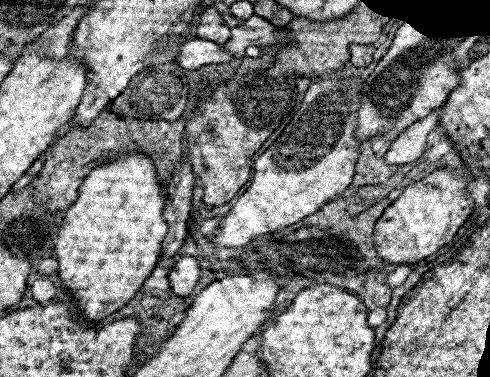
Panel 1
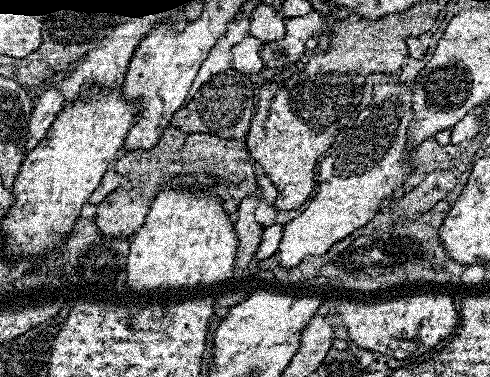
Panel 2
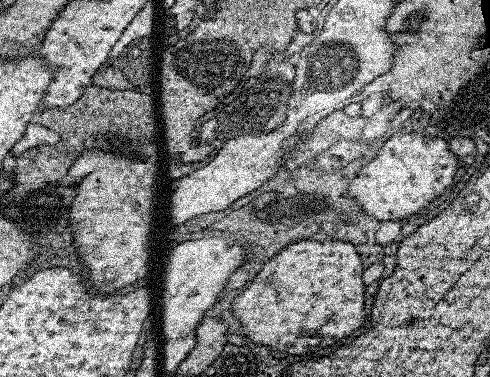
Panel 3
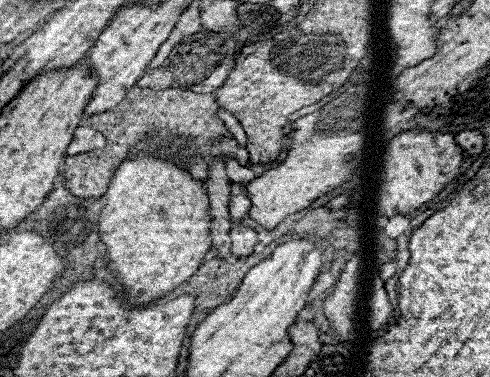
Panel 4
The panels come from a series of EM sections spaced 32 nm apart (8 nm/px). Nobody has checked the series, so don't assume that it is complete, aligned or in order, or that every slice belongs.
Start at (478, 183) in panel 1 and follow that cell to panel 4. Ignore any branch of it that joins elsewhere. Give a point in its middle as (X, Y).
(473, 140)

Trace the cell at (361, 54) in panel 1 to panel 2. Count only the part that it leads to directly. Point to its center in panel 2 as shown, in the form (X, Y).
(417, 49)

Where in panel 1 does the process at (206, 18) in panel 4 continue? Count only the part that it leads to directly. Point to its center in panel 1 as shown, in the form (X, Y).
(200, 52)

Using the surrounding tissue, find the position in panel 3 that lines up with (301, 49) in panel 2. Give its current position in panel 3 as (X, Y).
(191, 17)

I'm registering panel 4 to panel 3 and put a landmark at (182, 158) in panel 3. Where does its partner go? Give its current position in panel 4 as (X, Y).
(249, 160)

